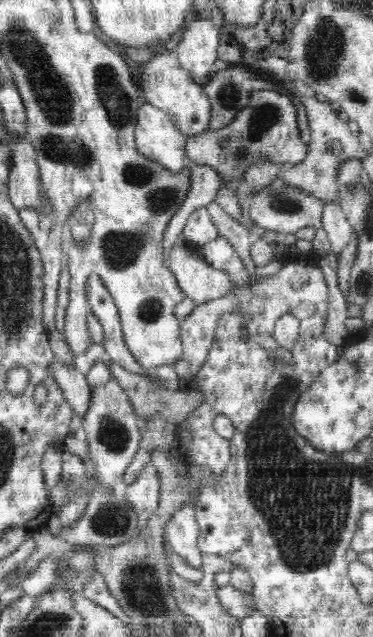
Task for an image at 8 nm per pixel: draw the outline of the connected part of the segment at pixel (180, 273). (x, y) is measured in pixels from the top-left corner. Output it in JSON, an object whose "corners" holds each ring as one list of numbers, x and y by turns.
{"corners":[[180,235,172,247,167,265,179,288,194,301,195,307,226,295,232,287,225,271,214,269,200,256,201,247,201,244,194,244]]}

